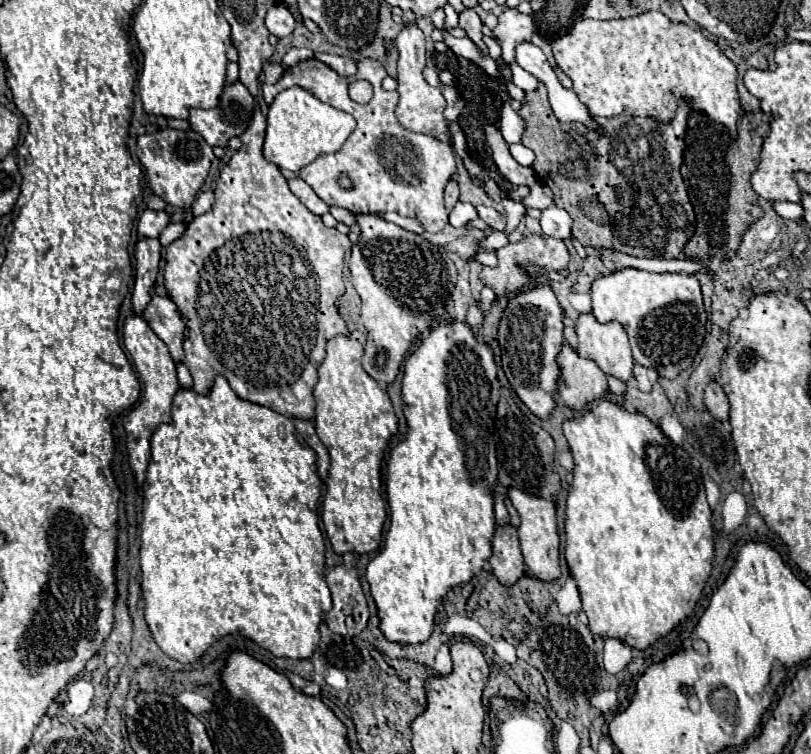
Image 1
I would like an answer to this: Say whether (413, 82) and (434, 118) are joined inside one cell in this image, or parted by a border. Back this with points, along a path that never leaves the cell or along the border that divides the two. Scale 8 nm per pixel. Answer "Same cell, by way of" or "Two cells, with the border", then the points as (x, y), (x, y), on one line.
Same cell, by way of (425, 100)

